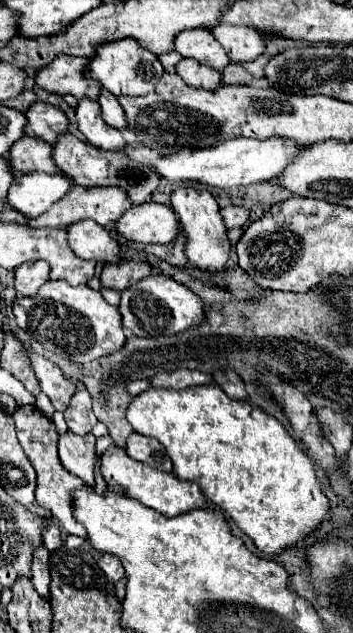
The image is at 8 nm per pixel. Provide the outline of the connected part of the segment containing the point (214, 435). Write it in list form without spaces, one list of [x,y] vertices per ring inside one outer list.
[[[199,385],[181,391],[169,387],[149,387],[131,399],[127,407],[127,421],[135,433],[155,437],[173,461],[173,473],[179,479],[197,483],[207,499],[219,505],[263,553],[281,553],[283,549],[293,547],[329,513],[329,501],[315,477],[313,463],[297,447],[285,427],[259,407],[251,407],[247,401],[229,399],[219,385]]]

